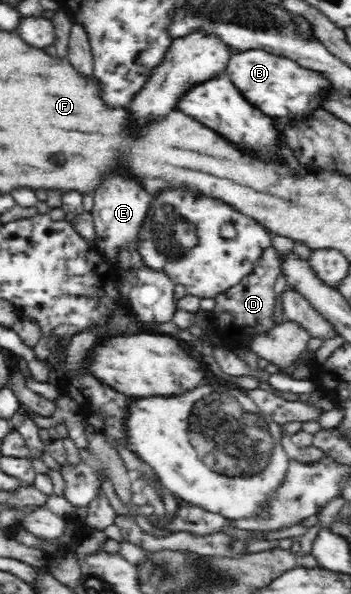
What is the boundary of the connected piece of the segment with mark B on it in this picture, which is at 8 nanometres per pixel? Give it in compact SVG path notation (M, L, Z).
M256 48L233 51L225 63L224 73L247 102L278 120L281 126L294 115L303 114L310 107L320 105L323 90L329 87L324 78L301 68L294 60Z

